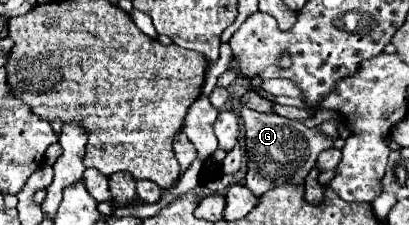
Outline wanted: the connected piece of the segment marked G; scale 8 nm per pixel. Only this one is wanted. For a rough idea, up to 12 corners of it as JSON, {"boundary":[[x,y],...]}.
{"boundary":[[246,106],[246,188],[304,184],[332,140]]}

